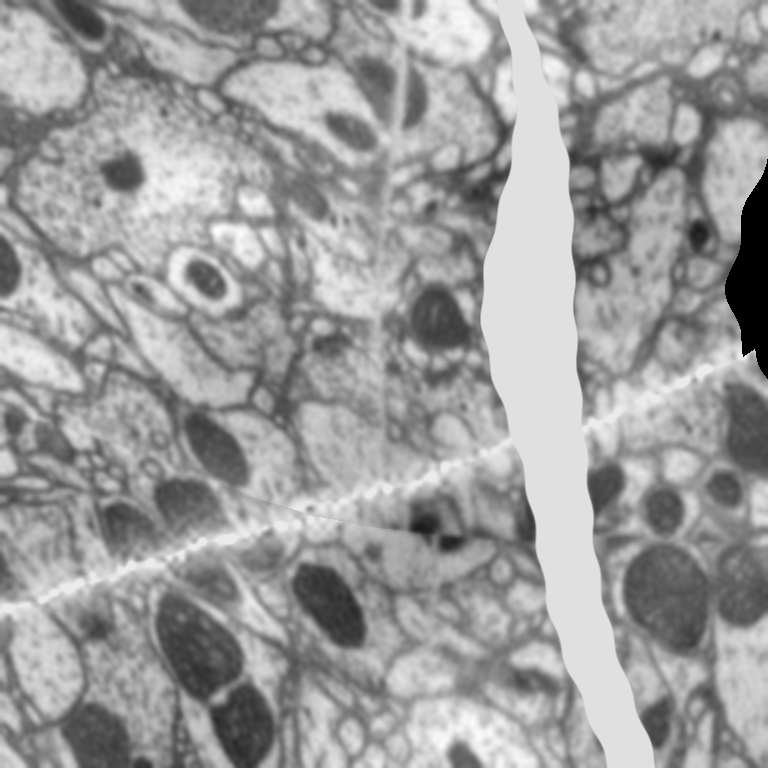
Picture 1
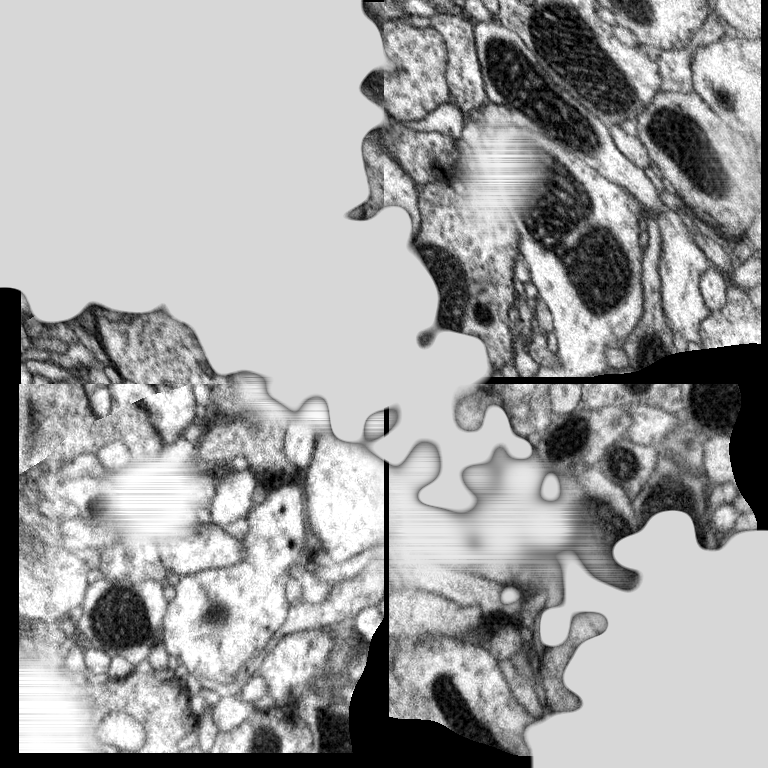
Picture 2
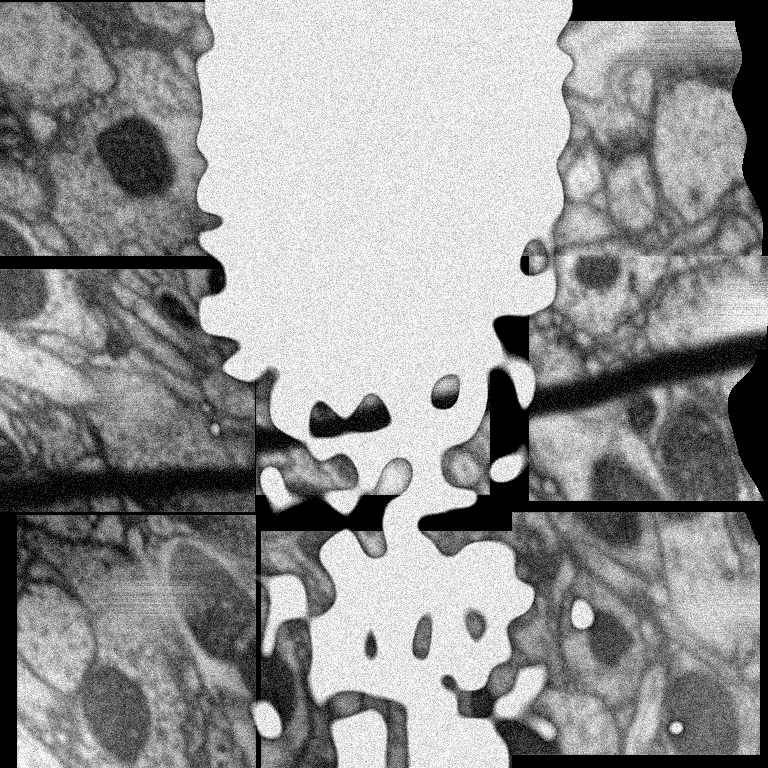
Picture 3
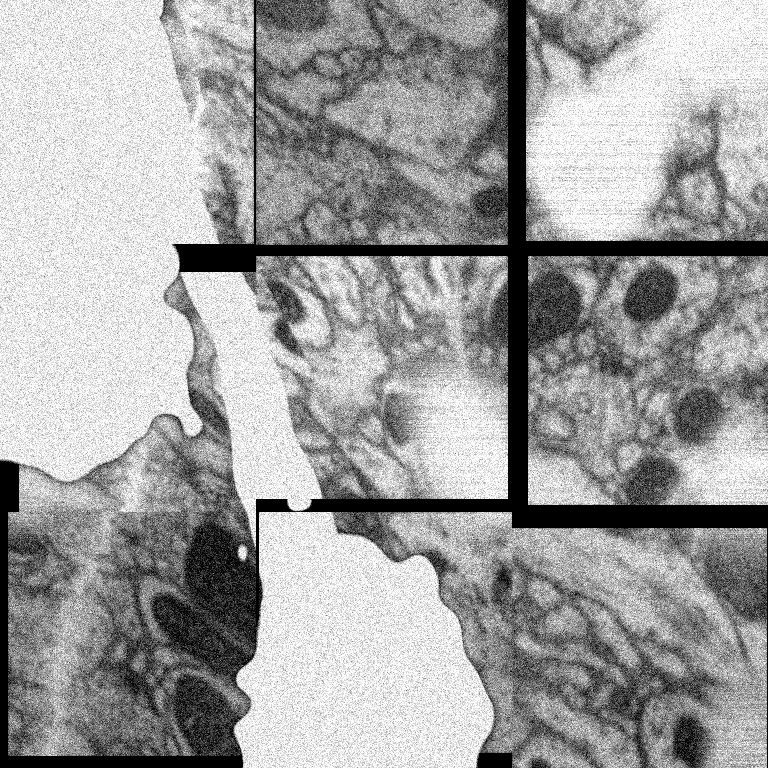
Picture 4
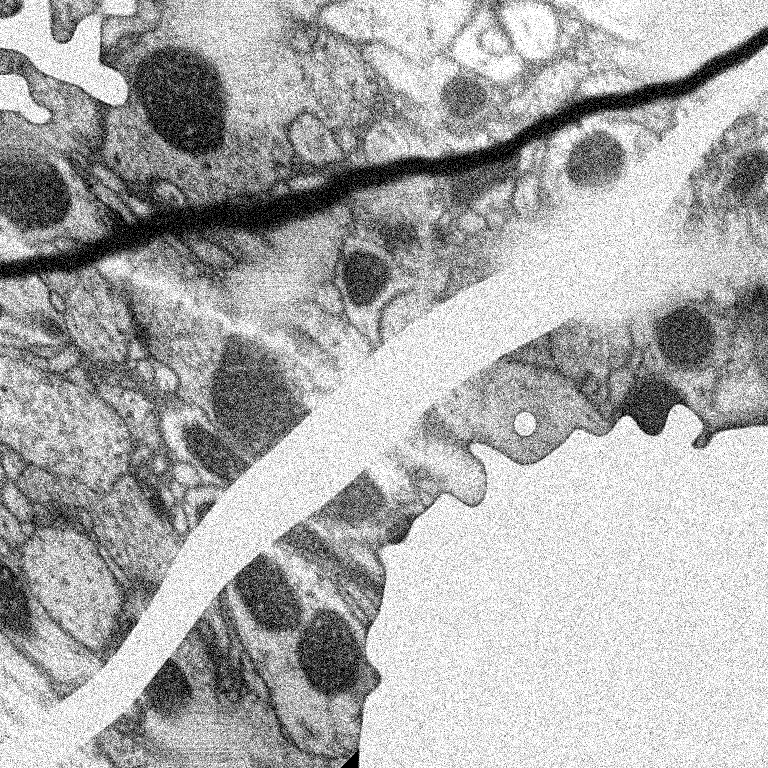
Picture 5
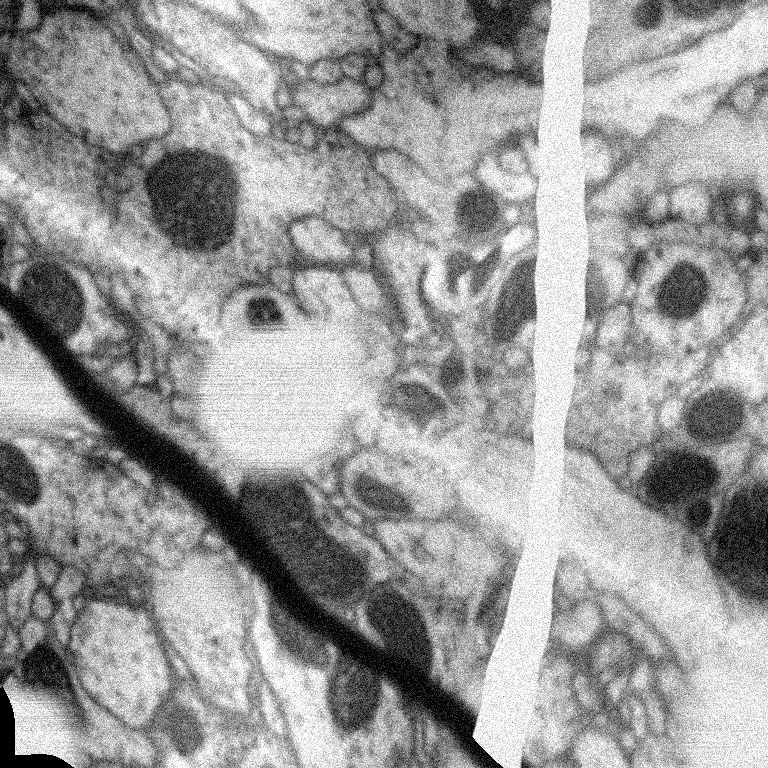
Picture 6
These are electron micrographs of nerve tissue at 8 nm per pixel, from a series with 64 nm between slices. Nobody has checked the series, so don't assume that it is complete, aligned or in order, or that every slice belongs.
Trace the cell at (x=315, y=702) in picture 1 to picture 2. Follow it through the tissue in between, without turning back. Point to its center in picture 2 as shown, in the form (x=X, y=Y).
(x=683, y=263)

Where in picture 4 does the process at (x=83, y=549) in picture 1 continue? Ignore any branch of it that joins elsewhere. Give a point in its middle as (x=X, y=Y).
(x=119, y=592)

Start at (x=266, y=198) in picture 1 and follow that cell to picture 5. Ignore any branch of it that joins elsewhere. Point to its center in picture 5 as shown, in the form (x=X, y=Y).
(x=311, y=143)

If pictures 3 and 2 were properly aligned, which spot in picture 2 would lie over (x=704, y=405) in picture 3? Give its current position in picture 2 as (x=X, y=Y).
(x=685, y=465)

